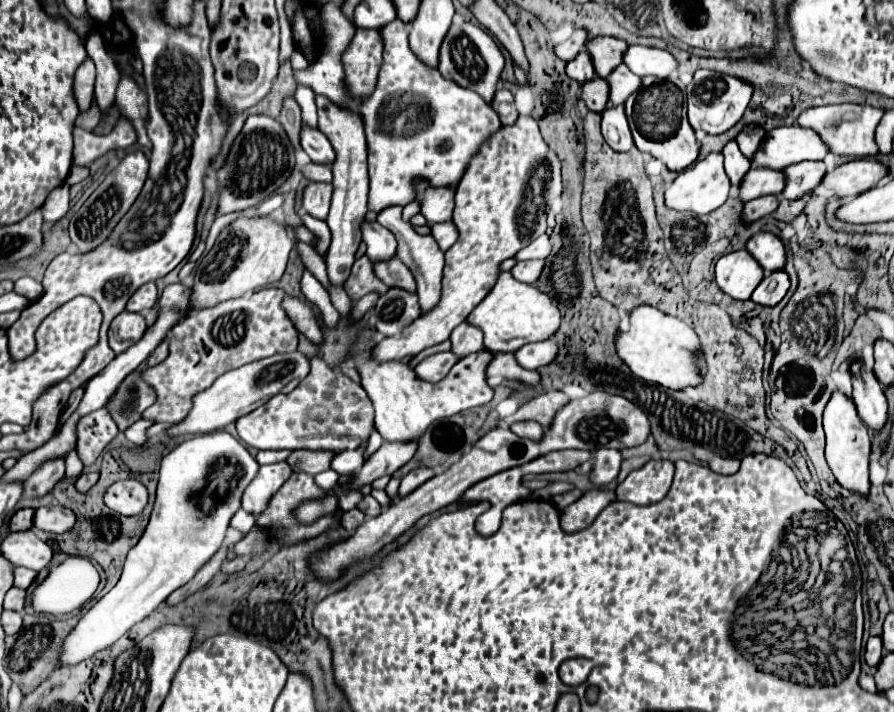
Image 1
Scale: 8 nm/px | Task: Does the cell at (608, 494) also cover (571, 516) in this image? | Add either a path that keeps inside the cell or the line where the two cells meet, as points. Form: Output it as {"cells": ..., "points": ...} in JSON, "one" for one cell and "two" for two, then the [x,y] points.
{"cells":"one","points":[[588,506]]}

